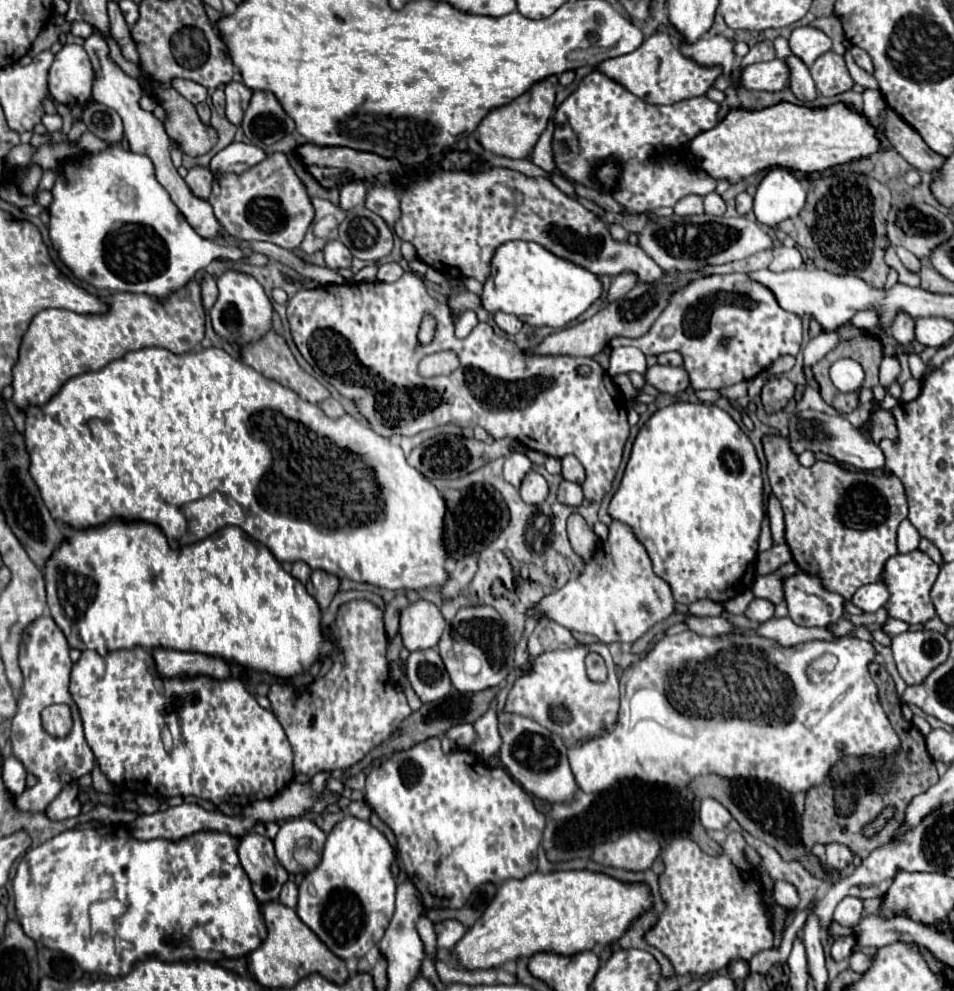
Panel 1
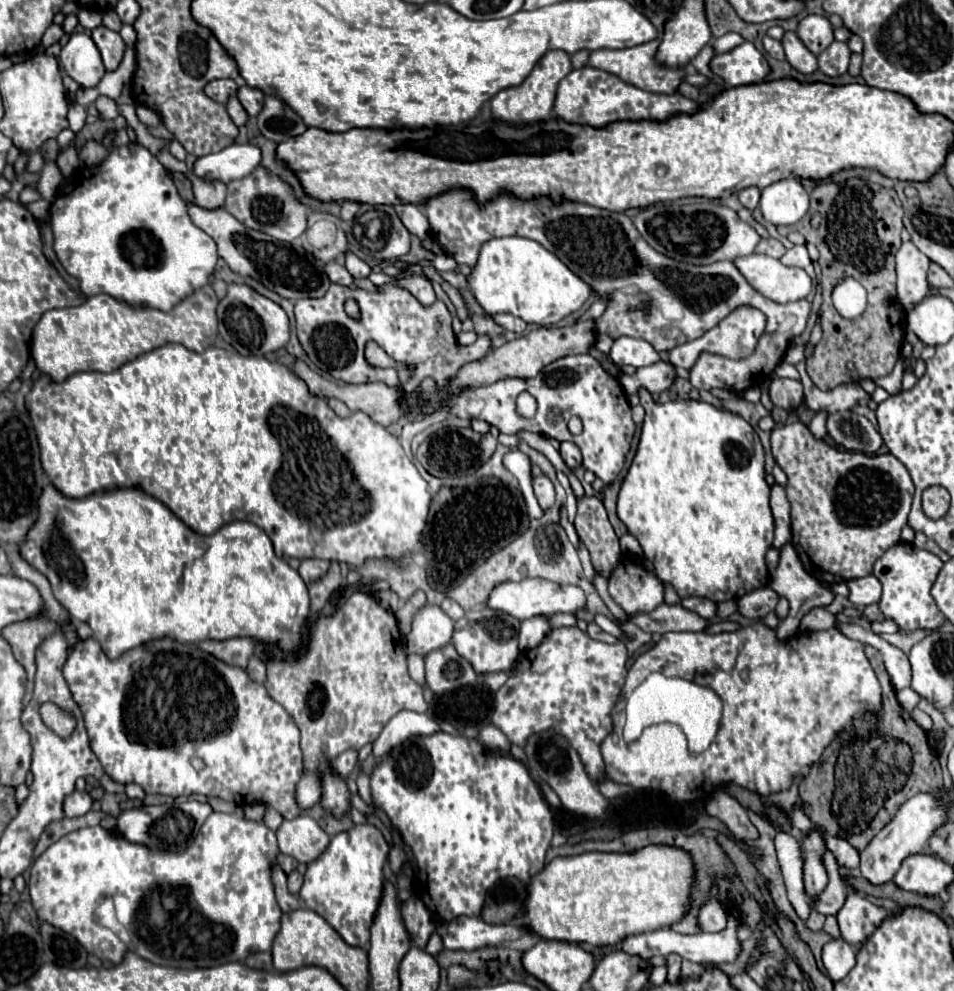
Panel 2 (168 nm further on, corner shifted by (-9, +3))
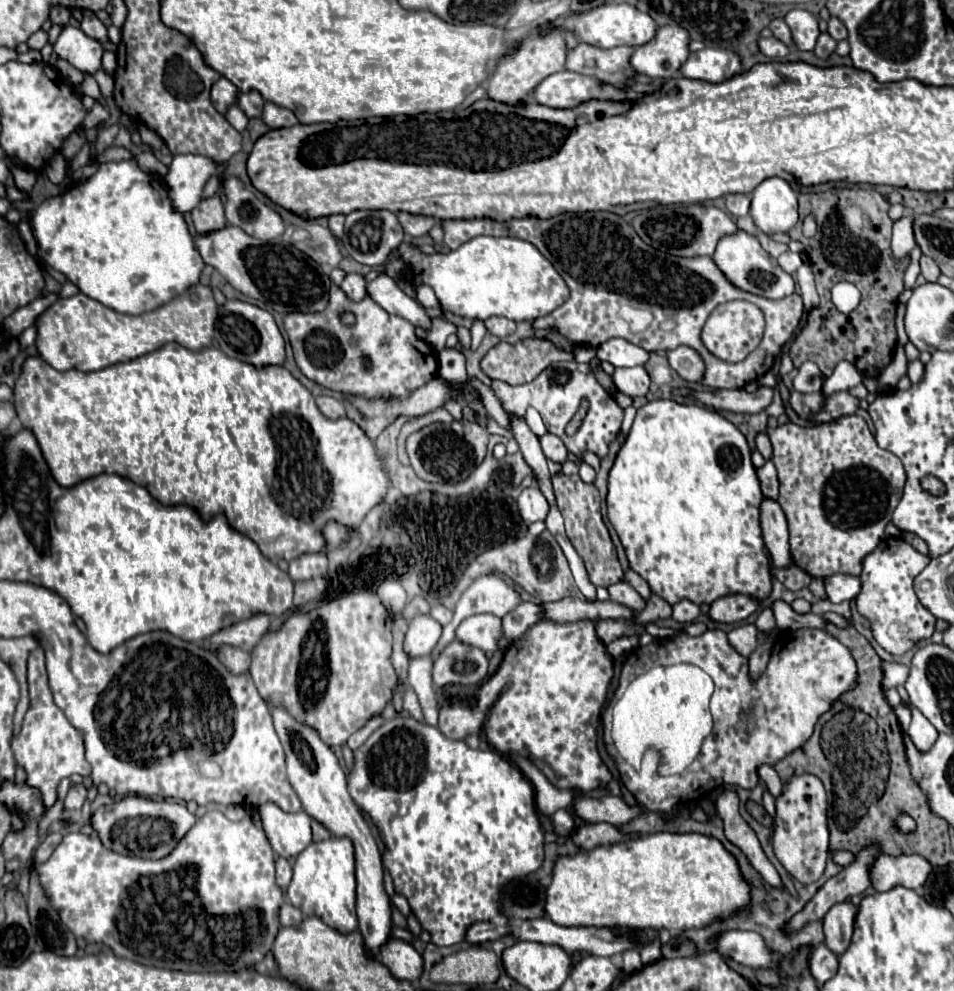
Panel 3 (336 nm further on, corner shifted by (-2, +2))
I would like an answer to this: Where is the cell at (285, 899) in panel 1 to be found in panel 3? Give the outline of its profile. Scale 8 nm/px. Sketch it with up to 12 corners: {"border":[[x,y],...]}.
{"border":[[286,858],[276,862],[276,884],[286,890],[292,866]]}

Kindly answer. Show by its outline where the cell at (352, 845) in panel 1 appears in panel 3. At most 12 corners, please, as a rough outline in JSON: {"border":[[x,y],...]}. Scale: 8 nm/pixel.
{"border":[[332,836],[298,854],[292,906],[340,934],[358,928],[356,858]]}

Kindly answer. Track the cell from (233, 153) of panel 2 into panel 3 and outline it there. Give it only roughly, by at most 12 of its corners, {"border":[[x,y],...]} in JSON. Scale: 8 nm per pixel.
{"border":[[194,154],[174,156],[166,174],[178,212],[190,212],[206,182],[226,164]]}

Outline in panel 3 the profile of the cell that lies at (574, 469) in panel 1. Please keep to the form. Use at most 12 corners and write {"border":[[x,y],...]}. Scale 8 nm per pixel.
{"border":[[558,436],[540,438],[548,460],[564,464],[568,450]]}

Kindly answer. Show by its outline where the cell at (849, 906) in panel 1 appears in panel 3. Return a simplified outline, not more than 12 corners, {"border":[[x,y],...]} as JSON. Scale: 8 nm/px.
{"border":[[832,906],[824,916],[824,944],[838,956],[850,944],[858,908]]}

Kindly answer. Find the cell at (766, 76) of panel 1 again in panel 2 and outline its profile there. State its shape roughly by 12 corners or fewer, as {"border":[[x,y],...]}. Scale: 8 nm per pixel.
{"border":[[749,41],[709,63],[727,85],[759,83],[771,71]]}

